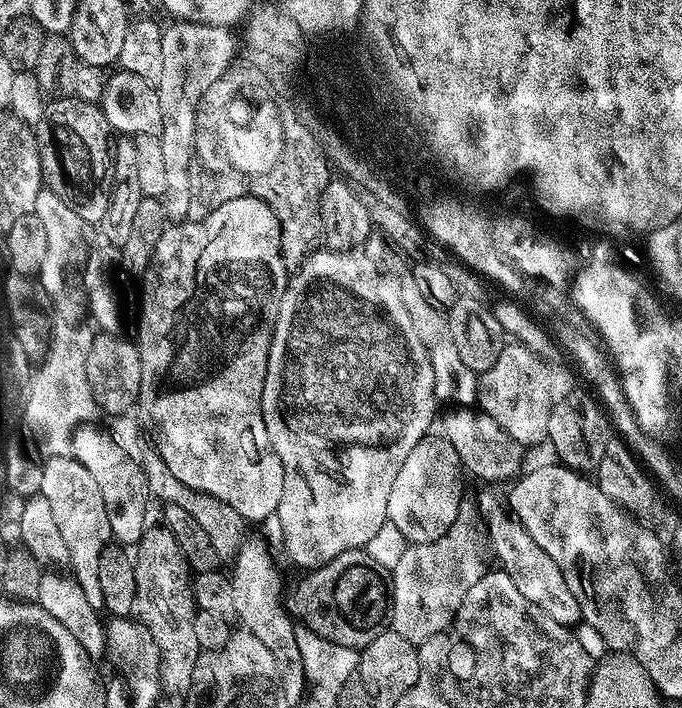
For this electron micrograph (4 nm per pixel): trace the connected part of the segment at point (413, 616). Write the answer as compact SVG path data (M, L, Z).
M459 520L436 541L426 544L413 544L405 547L395 566L390 569L389 585L389 615L390 630L406 638L414 645L419 645L426 638L444 631L456 616L457 610L464 601L466 593L478 579L488 571L484 560L482 542L477 532L464 520Z

